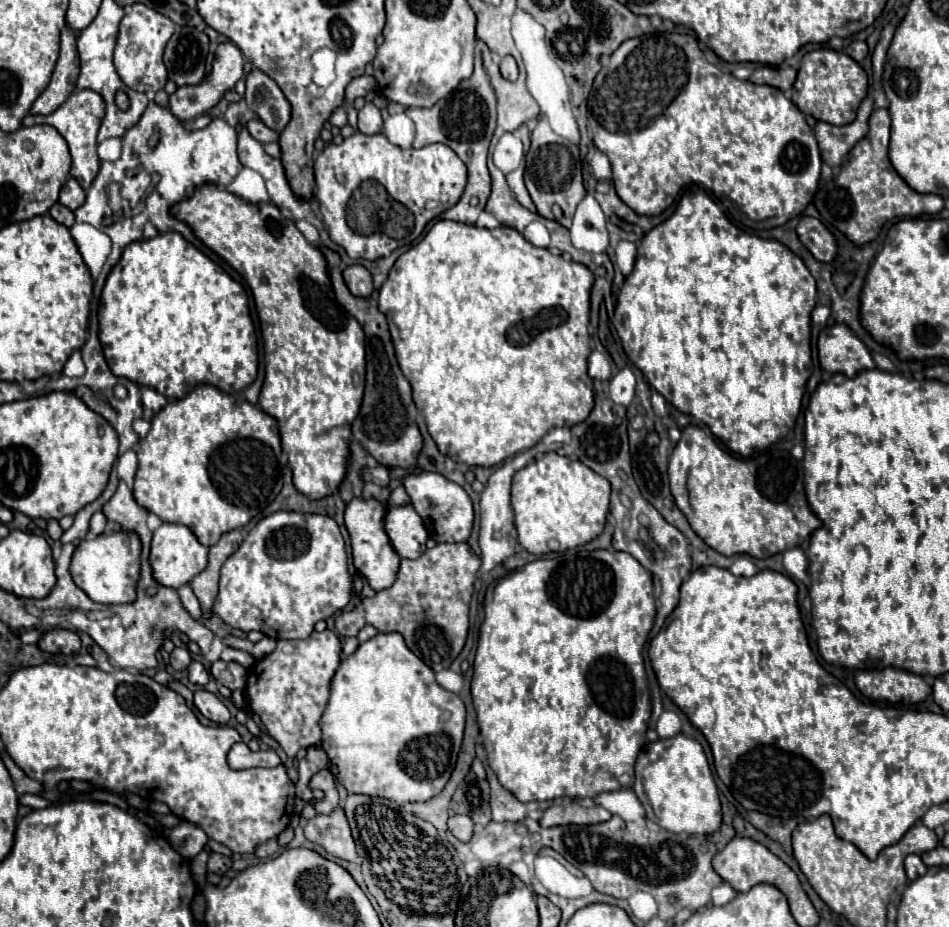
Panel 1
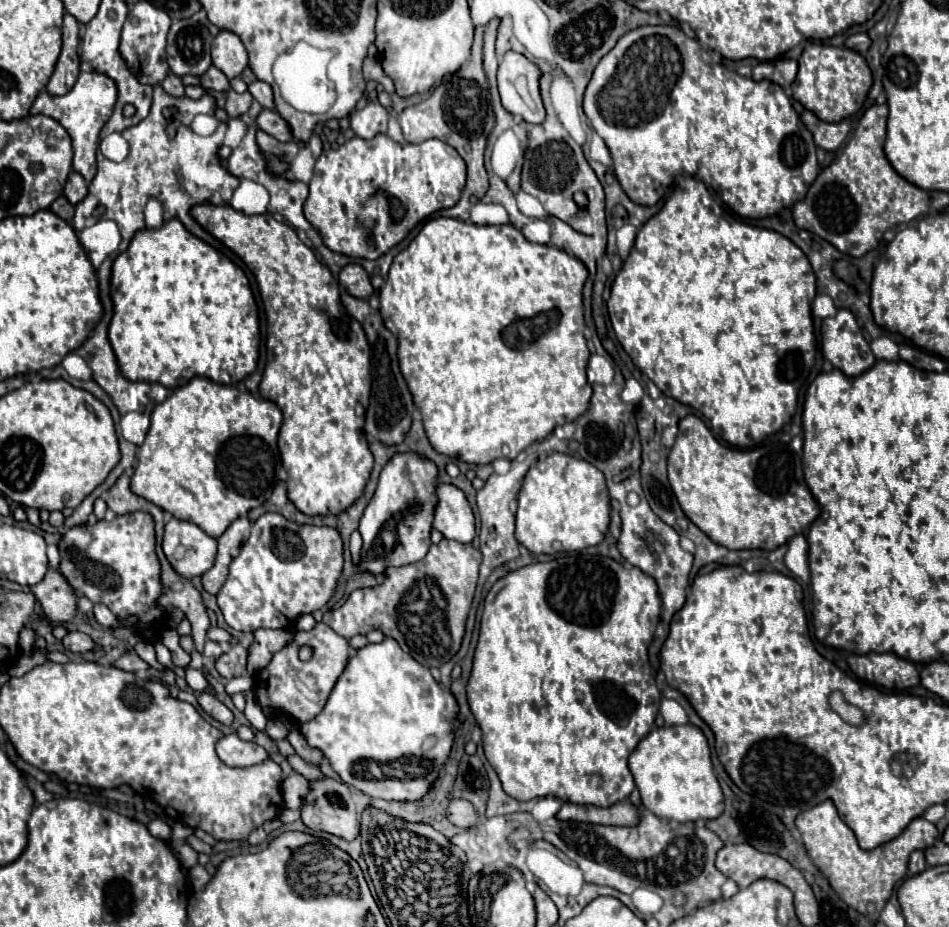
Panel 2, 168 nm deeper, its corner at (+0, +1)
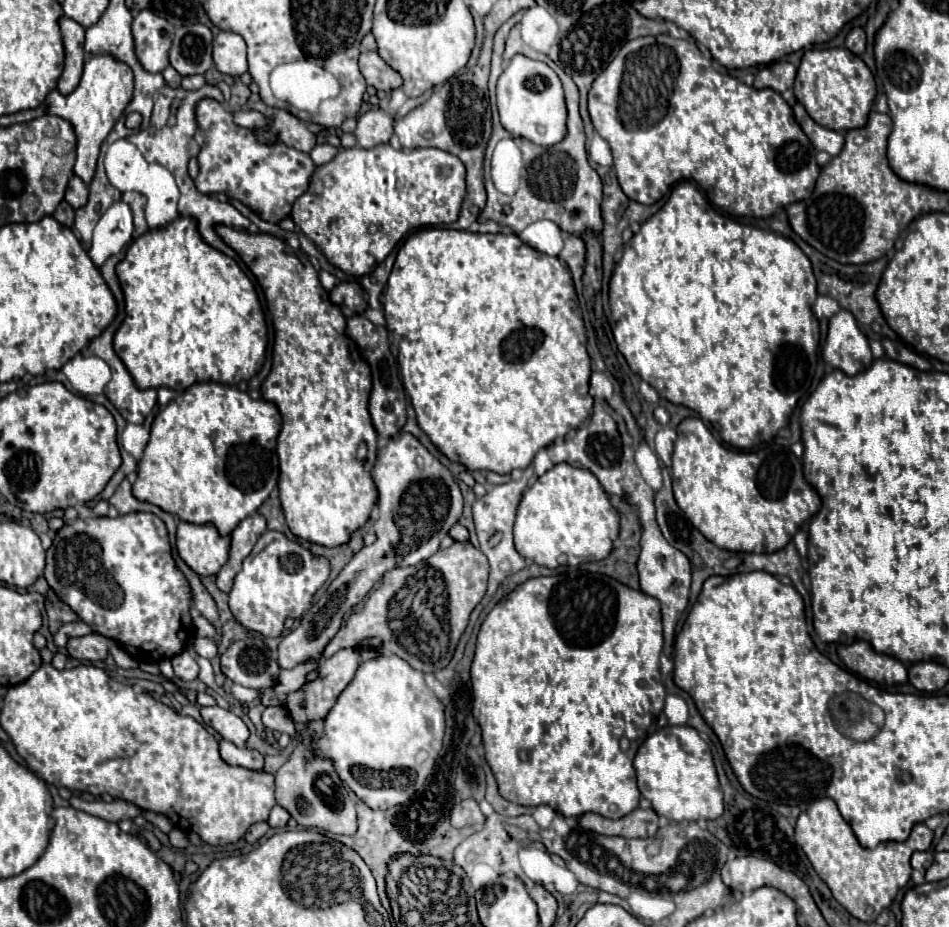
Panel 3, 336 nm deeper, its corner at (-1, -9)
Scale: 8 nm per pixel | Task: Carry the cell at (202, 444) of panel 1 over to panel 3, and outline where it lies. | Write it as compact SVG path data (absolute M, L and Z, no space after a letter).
M194 383L174 401L170 401L154 419L144 457L138 463L138 479L132 493L138 501L158 505L166 513L178 515L194 525L214 525L220 535L228 537L232 529L270 497L278 485L276 439L282 429L282 417L274 403L250 399L234 387L220 383Z

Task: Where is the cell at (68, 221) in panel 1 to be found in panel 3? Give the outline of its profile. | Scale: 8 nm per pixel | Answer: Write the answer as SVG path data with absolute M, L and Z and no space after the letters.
M62 201L62 203L58 205L58 209L54 211L52 217L54 217L58 223L66 225L66 227L72 227L72 225L74 225L74 209L72 209L66 201Z

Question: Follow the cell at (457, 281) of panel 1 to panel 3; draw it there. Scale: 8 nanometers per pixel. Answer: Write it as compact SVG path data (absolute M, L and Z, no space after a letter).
M428 227L420 233L414 233L400 247L392 273L386 285L384 297L384 317L386 327L398 345L398 363L402 373L404 389L412 401L412 407L418 417L420 429L430 437L432 445L444 453L450 461L462 463L468 471L494 471L494 473L512 473L514 469L526 469L532 457L554 439L564 437L568 431L578 429L580 423L592 411L592 397L588 395L588 379L590 379L590 357L586 351L586 333L580 307L576 303L576 289L572 283L572 275L568 267L558 259L544 255L520 241L518 235L496 233L482 235L470 231L454 231L454 229L436 229Z

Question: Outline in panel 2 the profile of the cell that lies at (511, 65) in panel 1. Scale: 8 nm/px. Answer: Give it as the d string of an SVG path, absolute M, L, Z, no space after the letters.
M507 51L499 63L497 83L503 107L513 117L521 117L523 121L535 125L545 121L539 79L541 69L521 53Z

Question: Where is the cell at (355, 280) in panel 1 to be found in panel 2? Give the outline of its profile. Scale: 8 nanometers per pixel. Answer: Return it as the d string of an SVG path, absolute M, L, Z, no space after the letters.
M355 263L345 265L341 269L341 273L339 273L339 283L353 297L369 299L373 295L373 287L371 287L369 275L367 275L367 271L361 265L355 265Z

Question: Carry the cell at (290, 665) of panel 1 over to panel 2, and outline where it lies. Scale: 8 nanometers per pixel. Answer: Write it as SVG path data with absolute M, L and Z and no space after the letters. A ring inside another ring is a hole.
M317 623L311 631L297 631L293 643L289 643L285 649L273 655L271 663L257 675L255 681L255 693L259 697L259 703L263 711L273 717L279 711L291 715L299 723L311 721L315 715L319 715L327 703L327 697L343 673L349 659L349 643L345 637L337 635L333 629L329 629L325 623ZM309 645L313 647L313 657L309 661L301 661L297 657L299 647Z

